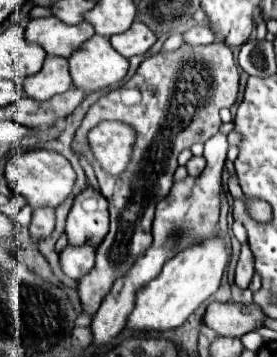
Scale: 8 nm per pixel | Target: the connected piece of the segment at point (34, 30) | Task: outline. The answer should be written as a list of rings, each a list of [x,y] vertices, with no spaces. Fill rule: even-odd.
[[[56,16],[34,18],[34,20],[30,20],[28,26],[26,26],[26,40],[40,44],[40,46],[46,50],[46,54],[50,54],[50,56],[62,56],[62,58],[68,58],[82,42],[86,42],[86,40],[92,38],[92,36],[94,36],[94,26],[92,26],[92,24],[80,22],[80,24],[70,26],[70,24],[64,24],[62,20],[58,20]]]

